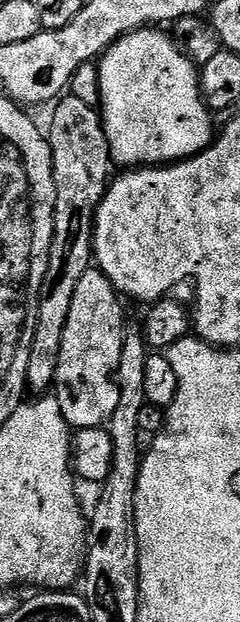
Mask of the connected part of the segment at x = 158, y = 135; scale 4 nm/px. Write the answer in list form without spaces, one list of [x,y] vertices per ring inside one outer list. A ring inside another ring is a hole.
[[[145,28],[135,30],[132,34],[124,34],[114,45],[104,51],[99,59],[100,68],[100,104],[99,111],[104,120],[104,131],[106,140],[110,144],[112,161],[120,168],[155,168],[173,162],[183,162],[186,158],[192,158],[195,154],[201,154],[205,148],[212,145],[214,141],[214,129],[212,130],[213,111],[209,110],[204,103],[204,94],[200,91],[200,72],[195,62],[180,49],[177,39],[171,33],[163,34],[165,31],[160,28]]]

